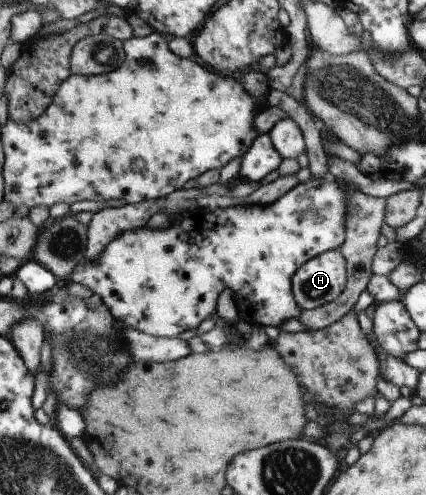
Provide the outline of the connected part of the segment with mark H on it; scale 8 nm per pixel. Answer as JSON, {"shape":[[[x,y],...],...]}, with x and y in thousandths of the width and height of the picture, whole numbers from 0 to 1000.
{"shape":[[[793,503],[721,525],[681,562],[685,598],[707,626],[732,626],[779,610],[810,580],[810,525]]]}

